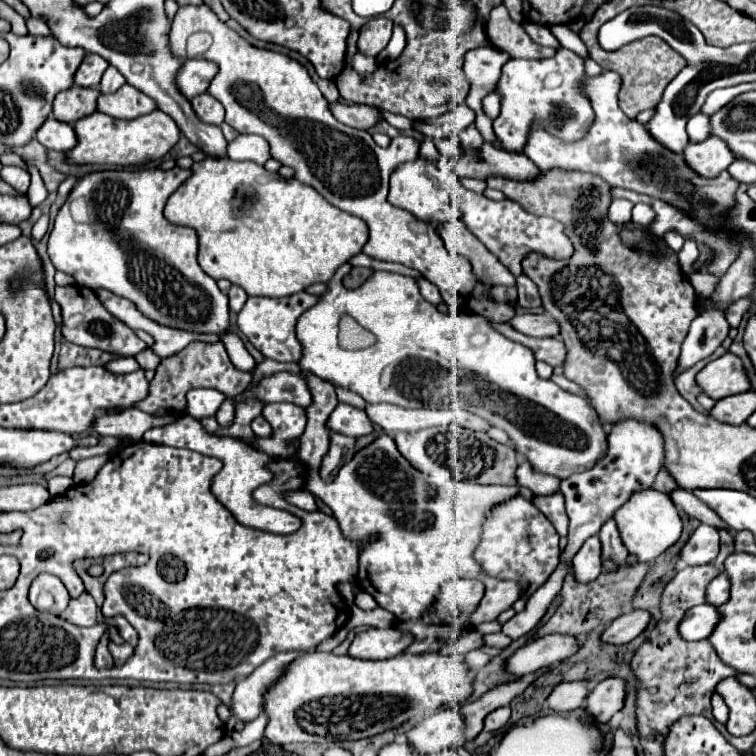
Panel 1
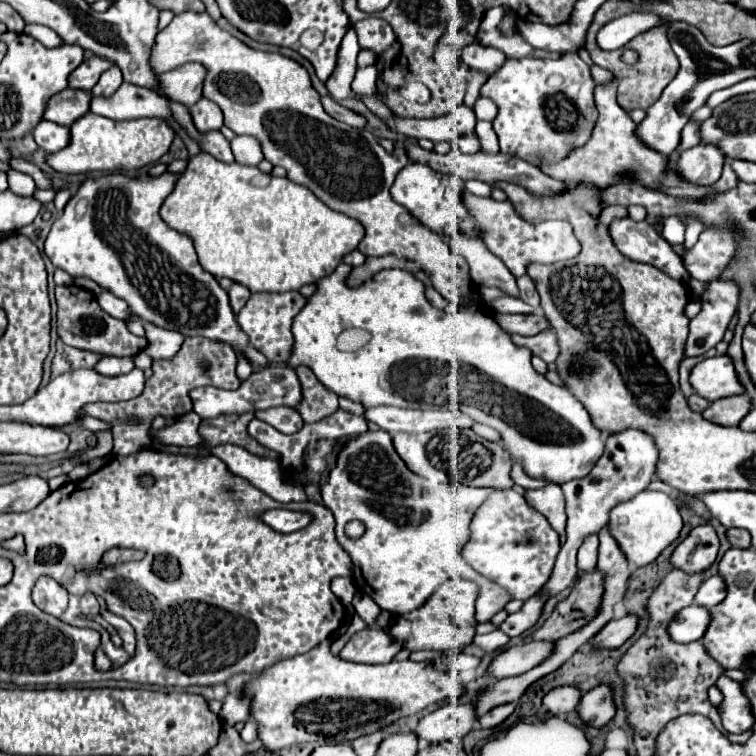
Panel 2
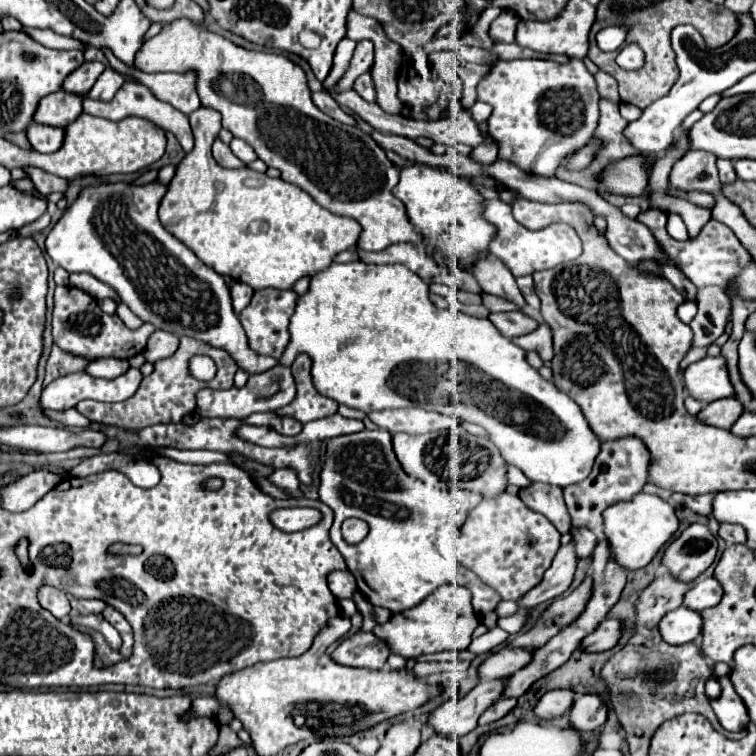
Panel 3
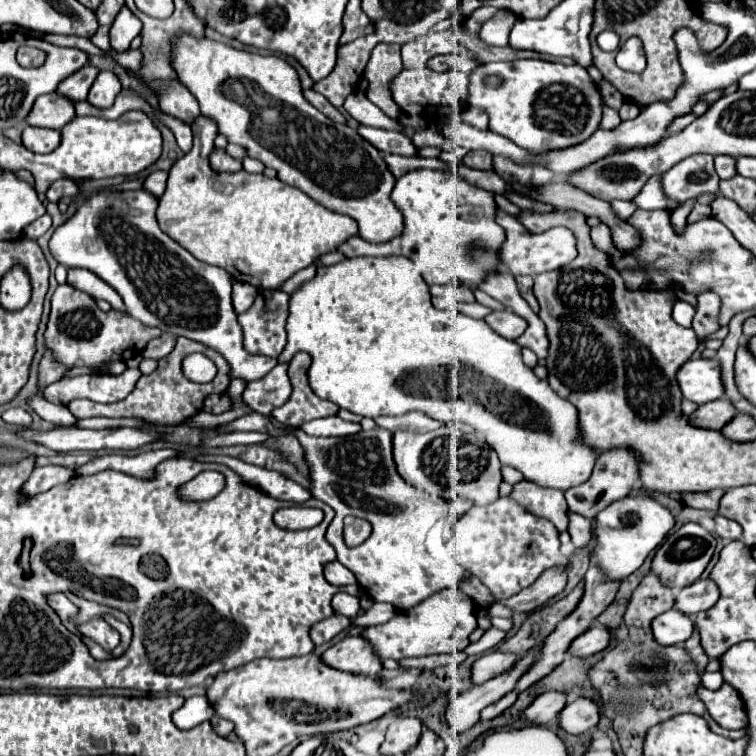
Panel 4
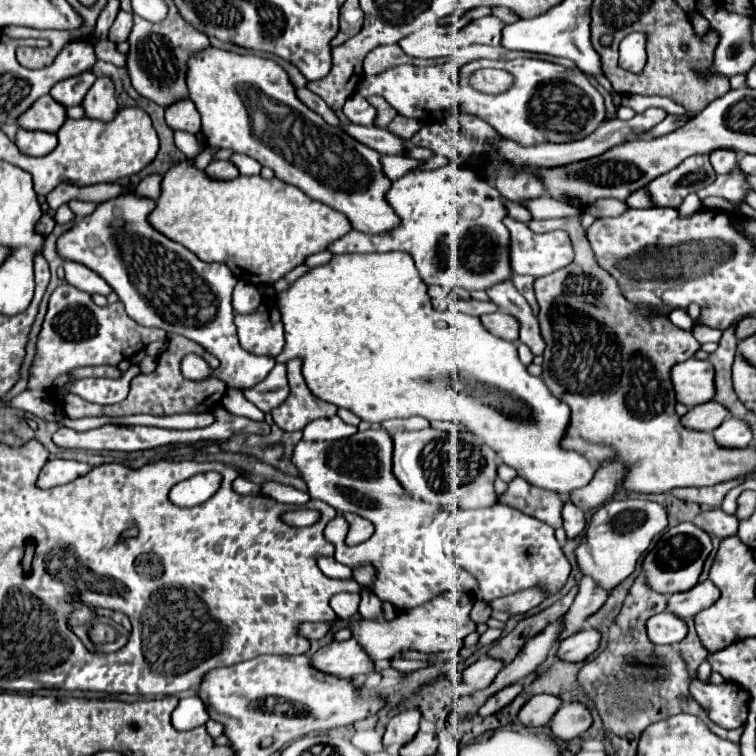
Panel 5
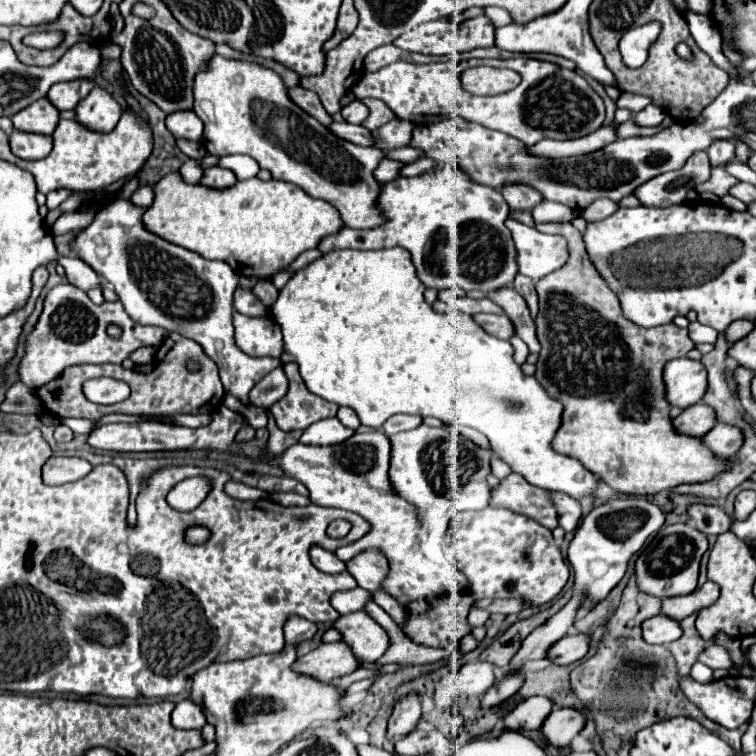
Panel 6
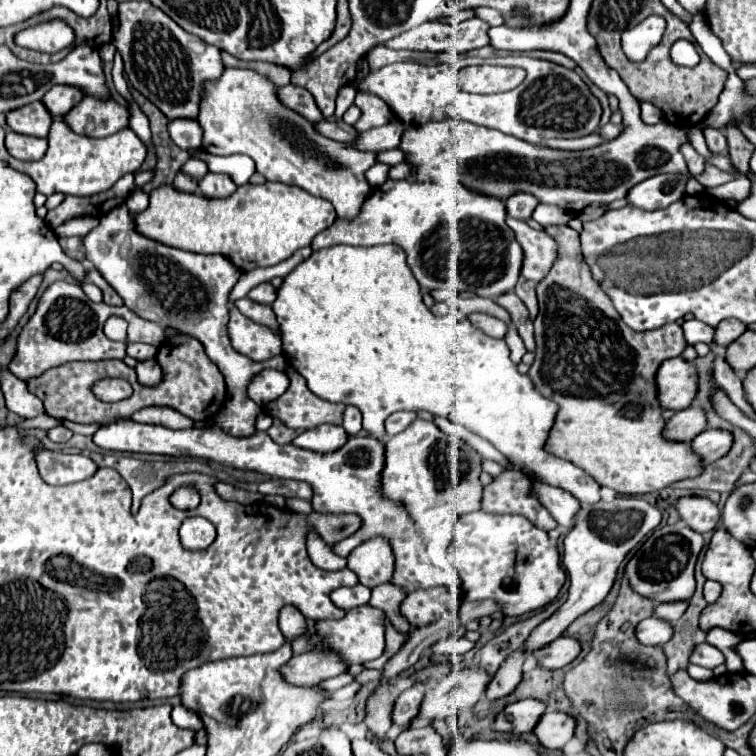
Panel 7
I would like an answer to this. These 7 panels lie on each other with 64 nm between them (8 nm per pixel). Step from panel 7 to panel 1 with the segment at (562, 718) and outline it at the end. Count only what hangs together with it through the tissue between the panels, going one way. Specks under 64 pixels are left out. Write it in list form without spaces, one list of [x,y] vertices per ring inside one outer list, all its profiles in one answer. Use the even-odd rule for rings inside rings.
[[[622,678],[602,680],[586,698],[586,710],[598,724],[608,722],[626,700],[626,682]]]

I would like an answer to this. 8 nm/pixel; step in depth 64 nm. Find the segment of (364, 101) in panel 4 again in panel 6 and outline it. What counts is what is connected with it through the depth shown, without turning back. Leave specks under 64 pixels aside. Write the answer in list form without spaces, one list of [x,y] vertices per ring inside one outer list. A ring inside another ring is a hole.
[[[352,100],[352,102],[348,102],[348,104],[342,108],[342,116],[344,116],[346,122],[350,122],[350,124],[362,124],[362,122],[368,118],[368,114],[370,114],[368,106],[366,106],[364,102],[360,102],[360,100]]]

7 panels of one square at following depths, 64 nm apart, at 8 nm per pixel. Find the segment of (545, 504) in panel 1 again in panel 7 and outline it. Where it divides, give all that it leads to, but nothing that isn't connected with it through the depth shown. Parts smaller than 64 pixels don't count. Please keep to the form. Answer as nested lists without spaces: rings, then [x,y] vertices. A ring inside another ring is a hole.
[[[506,470],[484,488],[482,510],[492,514],[520,514],[542,530],[556,528],[550,512],[532,494],[532,484],[518,470]]]

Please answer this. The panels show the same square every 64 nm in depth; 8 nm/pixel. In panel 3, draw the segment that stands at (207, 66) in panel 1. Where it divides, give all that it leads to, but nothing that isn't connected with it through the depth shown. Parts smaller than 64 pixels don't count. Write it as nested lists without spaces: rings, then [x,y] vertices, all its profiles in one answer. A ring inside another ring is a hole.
[[[104,48],[102,52],[114,70],[146,84],[160,100],[172,104],[182,114],[190,114],[192,110],[196,110],[200,106],[200,98],[196,92],[196,72],[144,73],[126,66],[108,48]]]

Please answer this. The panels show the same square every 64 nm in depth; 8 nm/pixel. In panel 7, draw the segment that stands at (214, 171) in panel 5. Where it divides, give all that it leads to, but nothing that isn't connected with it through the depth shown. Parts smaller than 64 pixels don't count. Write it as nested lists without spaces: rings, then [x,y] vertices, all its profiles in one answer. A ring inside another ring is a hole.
[[[208,172],[202,180],[200,180],[200,194],[208,196],[208,198],[226,198],[236,190],[236,184],[232,182],[232,178],[228,174],[216,174],[216,172]]]

